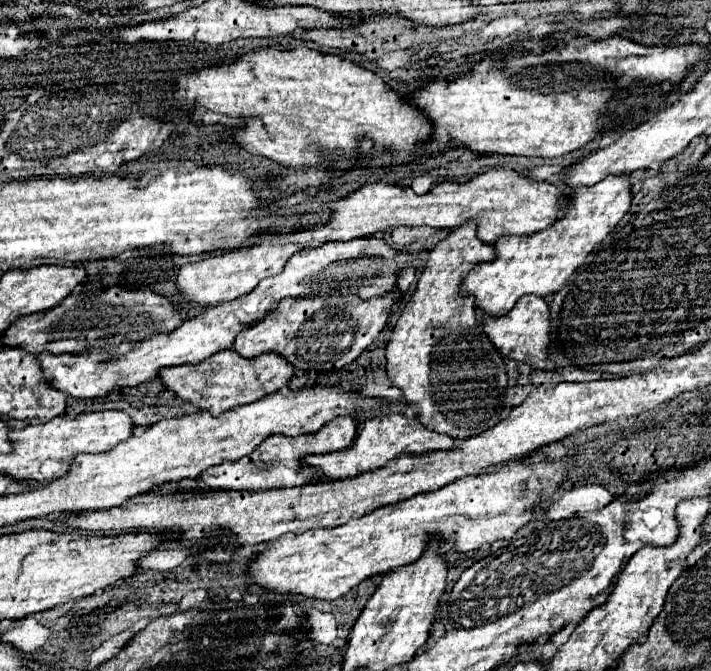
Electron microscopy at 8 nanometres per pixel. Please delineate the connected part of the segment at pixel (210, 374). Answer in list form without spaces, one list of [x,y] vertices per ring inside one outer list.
[[[233,350],[219,352],[217,356],[209,356],[201,364],[181,364],[177,368],[161,368],[159,376],[165,388],[173,390],[181,400],[193,402],[201,410],[209,410],[213,416],[219,416],[235,406],[255,402],[291,382],[295,368],[275,352],[265,352],[255,356],[253,360],[237,356]]]

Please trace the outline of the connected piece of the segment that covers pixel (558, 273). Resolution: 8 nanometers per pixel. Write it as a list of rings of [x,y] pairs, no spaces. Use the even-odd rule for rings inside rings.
[[[607,176],[605,180],[597,182],[595,186],[581,186],[581,188],[575,188],[575,190],[565,188],[563,194],[565,196],[575,196],[575,198],[571,200],[569,210],[565,212],[565,216],[557,224],[553,224],[553,228],[541,230],[541,232],[537,232],[533,236],[503,236],[495,244],[497,258],[493,262],[481,262],[479,266],[475,266],[469,272],[469,276],[461,284],[461,294],[463,296],[473,296],[475,298],[475,308],[483,310],[489,316],[503,316],[525,294],[547,296],[547,294],[559,292],[567,284],[569,276],[585,262],[585,258],[617,226],[617,222],[625,216],[625,212],[631,206],[631,184],[629,184],[629,176]]]

